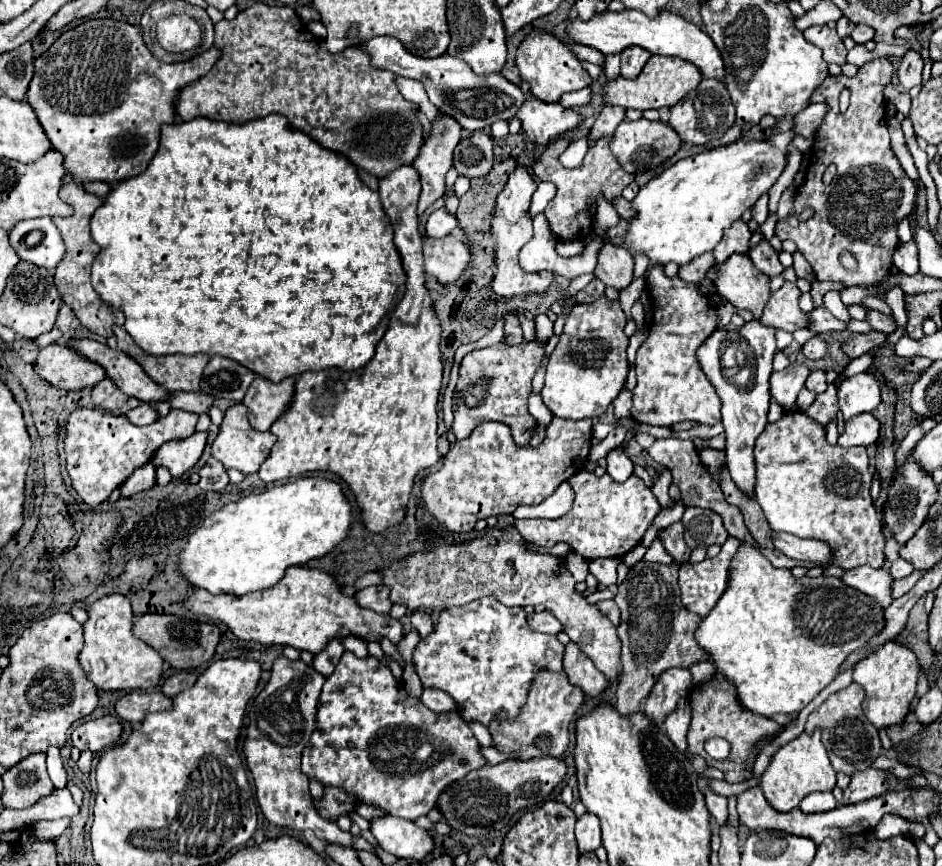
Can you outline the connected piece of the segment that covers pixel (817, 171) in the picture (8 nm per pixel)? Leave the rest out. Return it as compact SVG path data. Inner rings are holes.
M874 58L860 66L858 74L852 78L844 74L828 74L810 98L810 102L826 102L830 110L816 132L812 160L804 184L796 190L794 210L796 216L806 208L812 208L814 214L808 220L794 216L778 222L776 234L780 240L790 238L796 242L798 250L812 266L816 280L880 288L882 280L892 274L892 256L898 248L898 224L914 212L918 196L916 182L906 176L898 158L890 150L890 136L884 118L884 88L892 84L892 76L892 62L888 58ZM844 86L850 88L852 96L848 110L840 114L838 94ZM828 164L836 164L838 172L826 186L822 184L822 174ZM844 250L856 256L856 272L848 272L840 266L838 254Z

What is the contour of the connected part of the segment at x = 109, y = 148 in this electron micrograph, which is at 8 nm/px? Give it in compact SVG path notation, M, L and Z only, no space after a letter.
M110 18L86 20L72 30L66 30L42 56L34 60L34 76L28 86L26 102L34 108L52 148L64 156L64 168L74 180L116 184L146 170L158 150L160 126L174 122L176 92L198 80L198 76L204 76L216 60L218 50L212 46L190 62L164 64L144 46L142 34L136 26Z

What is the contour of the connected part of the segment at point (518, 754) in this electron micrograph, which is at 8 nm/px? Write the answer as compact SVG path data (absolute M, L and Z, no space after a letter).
M538 670L528 690L526 704L514 718L494 718L488 724L494 748L516 760L530 758L560 758L568 746L568 724L574 720L574 712L584 702L584 692L568 682L566 672Z

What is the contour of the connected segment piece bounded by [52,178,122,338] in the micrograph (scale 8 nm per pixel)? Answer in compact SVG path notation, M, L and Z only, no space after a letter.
M66 178L66 184L64 188L60 190L60 198L72 206L74 214L70 218L58 218L54 216L52 222L56 224L56 228L60 230L62 234L62 240L66 244L66 254L62 258L62 262L58 262L56 266L56 272L54 272L54 284L56 284L56 290L62 298L62 302L66 306L70 306L70 310L74 312L74 316L82 322L84 328L88 328L90 332L98 334L98 336L104 336L104 338L110 338L112 336L112 330L116 324L122 324L122 314L108 308L100 298L98 294L94 292L94 288L90 286L90 268L92 268L92 262L96 260L98 252L100 252L100 246L90 238L90 228L88 228L88 220L90 220L90 214L98 208L98 204L102 204L100 198L88 194L82 190L80 184L74 184L70 182L70 178Z

